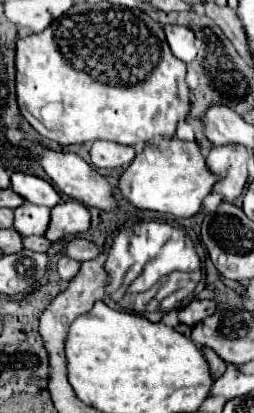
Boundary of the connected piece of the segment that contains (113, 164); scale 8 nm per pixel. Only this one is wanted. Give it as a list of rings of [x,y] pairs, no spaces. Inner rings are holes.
[[[97,140],[93,142],[89,154],[93,166],[97,168],[119,168],[131,164],[131,160],[135,158],[135,148],[107,140]]]

